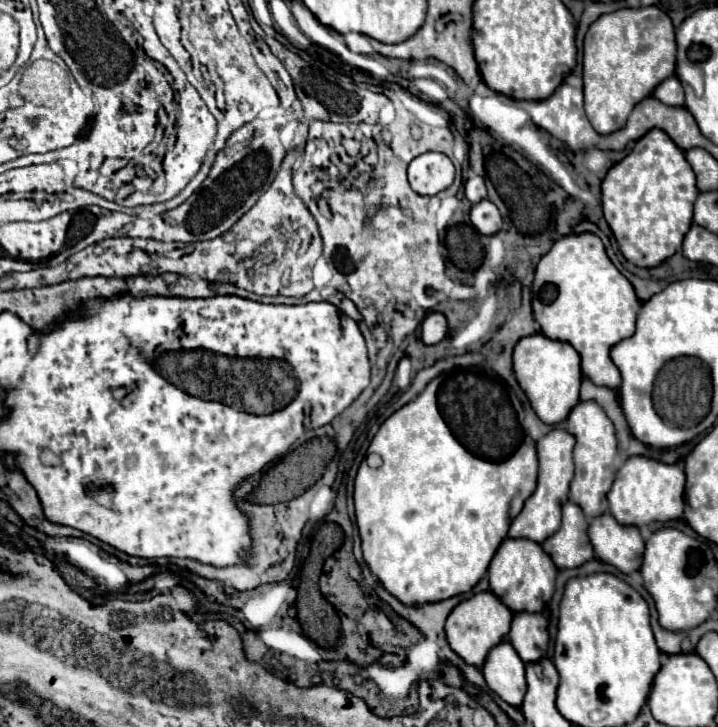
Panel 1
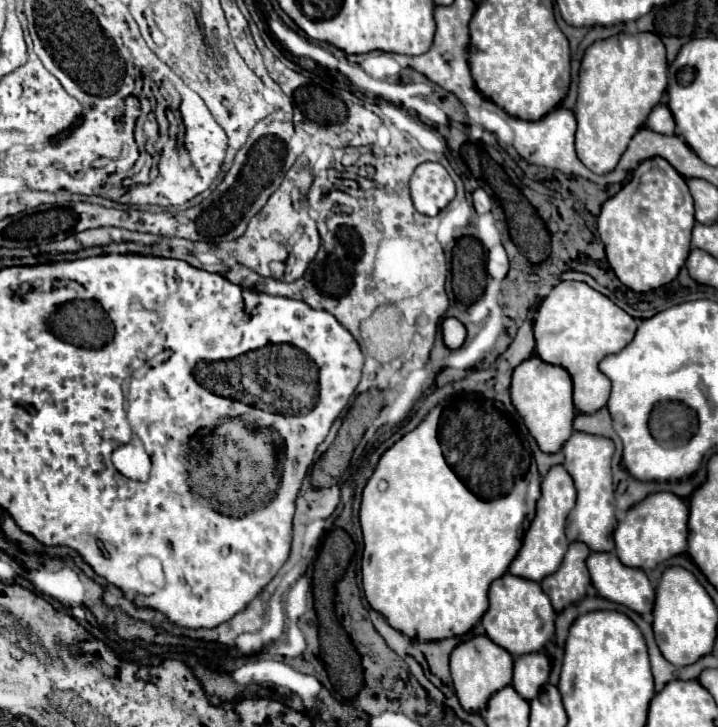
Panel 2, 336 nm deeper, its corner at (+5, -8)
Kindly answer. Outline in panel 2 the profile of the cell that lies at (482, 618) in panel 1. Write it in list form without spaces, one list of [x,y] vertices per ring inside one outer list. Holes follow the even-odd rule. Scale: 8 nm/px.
[[[476,635],[460,643],[450,655],[450,671],[462,707],[466,711],[480,711],[488,703],[488,697],[492,693],[512,683],[512,665],[514,665],[512,655],[508,651],[502,651],[502,647],[498,647],[486,635]]]

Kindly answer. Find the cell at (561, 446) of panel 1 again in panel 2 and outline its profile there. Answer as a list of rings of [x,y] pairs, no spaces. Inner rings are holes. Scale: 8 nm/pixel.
[[[562,465],[550,467],[550,471],[542,479],[542,497],[536,503],[536,517],[524,535],[524,541],[522,541],[522,547],[520,547],[516,559],[510,563],[508,571],[512,575],[540,583],[546,575],[554,573],[560,567],[564,553],[568,549],[564,523],[566,523],[566,517],[572,511],[574,503],[576,503],[576,489],[574,489],[572,477],[568,475],[568,471]]]

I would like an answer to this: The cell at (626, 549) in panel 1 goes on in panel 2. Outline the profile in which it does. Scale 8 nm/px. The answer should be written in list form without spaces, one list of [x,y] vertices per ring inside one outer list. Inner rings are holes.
[[[590,553],[590,559],[586,559],[586,565],[588,565],[590,577],[592,577],[592,583],[598,591],[598,595],[602,595],[604,599],[610,599],[614,603],[626,605],[626,607],[634,609],[636,613],[650,613],[652,611],[654,587],[642,569],[622,565],[614,553]]]

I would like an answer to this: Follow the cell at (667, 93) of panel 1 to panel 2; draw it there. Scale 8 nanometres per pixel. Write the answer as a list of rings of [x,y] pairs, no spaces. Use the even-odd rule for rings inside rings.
[[[658,105],[654,107],[654,111],[648,115],[646,127],[650,127],[656,133],[662,135],[674,135],[674,117],[670,115],[670,109],[666,105]]]

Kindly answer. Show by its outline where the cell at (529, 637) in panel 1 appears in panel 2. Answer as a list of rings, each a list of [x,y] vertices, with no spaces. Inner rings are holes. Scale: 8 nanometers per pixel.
[[[538,651],[534,655],[518,655],[518,659],[514,659],[512,687],[526,701],[530,701],[548,681],[548,675],[550,675],[550,659],[546,657],[546,653]]]

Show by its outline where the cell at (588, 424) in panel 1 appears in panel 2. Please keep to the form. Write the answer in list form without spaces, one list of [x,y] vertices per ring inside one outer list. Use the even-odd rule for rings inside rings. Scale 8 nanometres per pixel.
[[[574,431],[572,437],[562,447],[564,453],[564,467],[572,475],[578,497],[576,505],[568,515],[566,521],[566,537],[568,541],[582,541],[592,551],[612,551],[614,549],[614,485],[612,485],[612,471],[610,461],[614,453],[614,443],[610,439],[602,439],[600,435],[586,435],[582,431]]]

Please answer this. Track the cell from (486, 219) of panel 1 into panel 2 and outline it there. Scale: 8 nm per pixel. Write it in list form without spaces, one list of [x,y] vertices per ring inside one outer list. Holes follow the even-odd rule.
[[[496,245],[488,251],[488,273],[494,279],[504,279],[508,273],[508,257],[502,245]]]

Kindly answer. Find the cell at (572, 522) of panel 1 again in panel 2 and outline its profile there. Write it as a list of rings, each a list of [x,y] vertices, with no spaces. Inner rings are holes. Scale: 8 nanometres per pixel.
[[[574,541],[570,543],[560,569],[542,579],[542,589],[550,595],[550,601],[556,611],[580,601],[586,595],[590,575],[586,569],[586,557],[590,555],[588,545]]]

